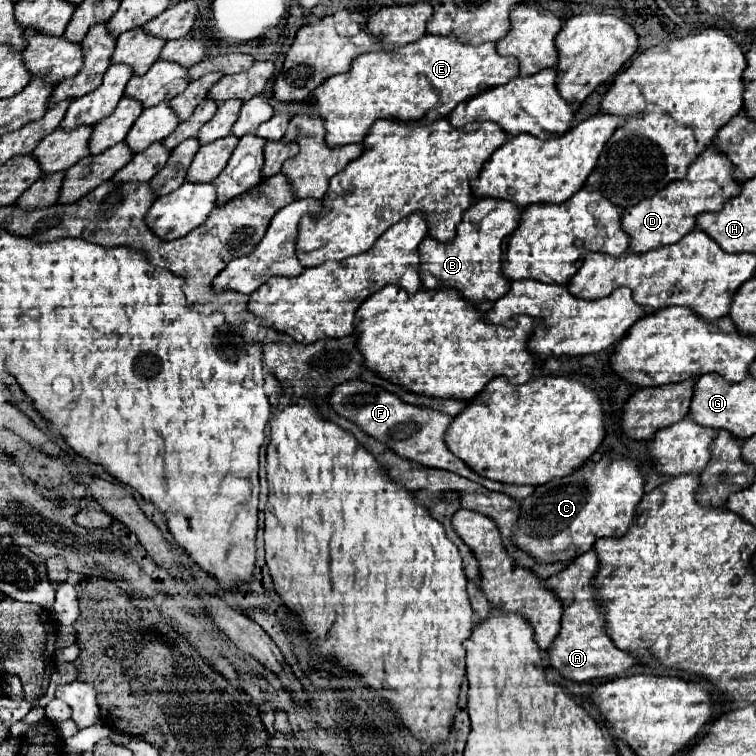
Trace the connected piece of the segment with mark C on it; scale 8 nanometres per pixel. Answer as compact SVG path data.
M614 459L614 461L600 461L590 463L584 469L574 471L568 477L552 479L540 487L534 489L532 495L520 501L520 515L512 529L512 541L514 545L532 555L538 563L564 563L568 559L574 559L586 551L592 549L592 545L602 537L622 537L636 513L636 505L640 503L644 495L644 475L638 467L638 461L634 459Z

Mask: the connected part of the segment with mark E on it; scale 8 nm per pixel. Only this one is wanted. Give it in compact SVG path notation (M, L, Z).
M424 35L404 47L388 51L358 55L352 69L330 77L324 85L314 89L314 99L326 127L326 145L340 147L362 143L370 127L378 119L396 121L436 121L450 115L450 111L482 91L508 83L518 75L518 61L514 57L500 57L496 43L460 43L454 37Z

